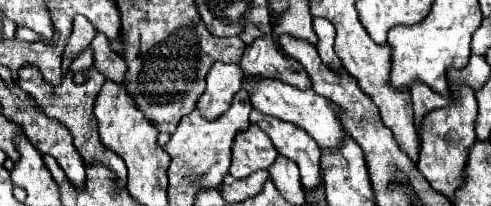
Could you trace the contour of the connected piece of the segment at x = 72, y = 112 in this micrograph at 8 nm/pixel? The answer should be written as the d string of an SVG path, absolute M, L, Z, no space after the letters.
M23 67L23 69L19 71L17 83L19 83L21 89L25 89L25 91L29 93L29 97L33 97L33 101L37 103L37 107L39 107L47 117L57 119L57 121L61 121L61 125L67 127L67 131L69 131L71 137L73 137L73 145L75 145L75 149L79 151L79 155L83 157L85 165L101 163L103 167L111 169L111 171L117 175L117 185L123 187L125 181L127 181L125 163L121 161L119 155L115 155L115 153L111 153L107 147L103 147L103 143L99 141L99 135L97 135L97 119L95 119L95 115L93 115L93 103L95 103L101 87L103 87L103 83L105 83L105 77L103 77L97 69L89 69L89 71L85 71L85 73L87 73L87 81L85 81L83 85L79 85L79 87L73 83L73 73L67 73L67 75L63 77L63 81L61 81L59 87L51 87L51 85L47 85L47 83L43 81L43 77L41 77L41 73L39 73L37 67Z

